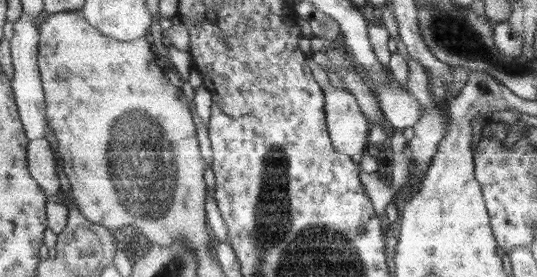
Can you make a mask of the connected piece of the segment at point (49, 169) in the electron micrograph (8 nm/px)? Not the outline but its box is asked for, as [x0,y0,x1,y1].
[28,137,62,197]

